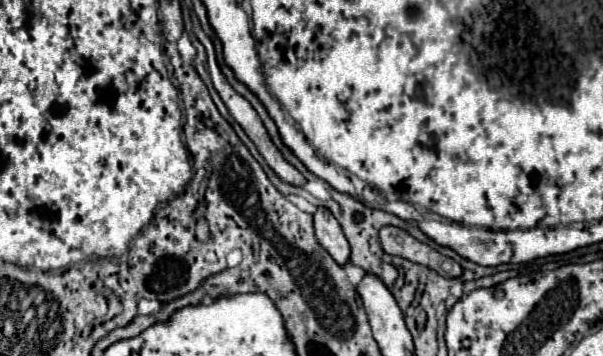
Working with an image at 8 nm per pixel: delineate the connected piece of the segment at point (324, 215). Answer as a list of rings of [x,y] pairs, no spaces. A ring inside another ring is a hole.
[[[316,208],[312,218],[314,218],[316,238],[320,240],[322,248],[338,264],[346,264],[348,256],[350,256],[350,246],[348,246],[348,240],[344,238],[344,232],[342,232],[338,220],[332,216],[332,212],[328,208]]]

